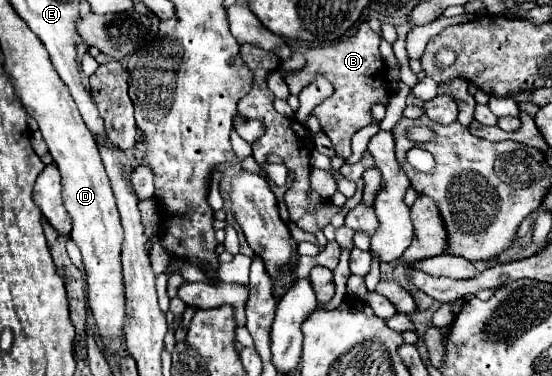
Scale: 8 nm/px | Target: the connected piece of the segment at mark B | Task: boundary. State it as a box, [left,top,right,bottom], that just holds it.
[285,22,389,156]

